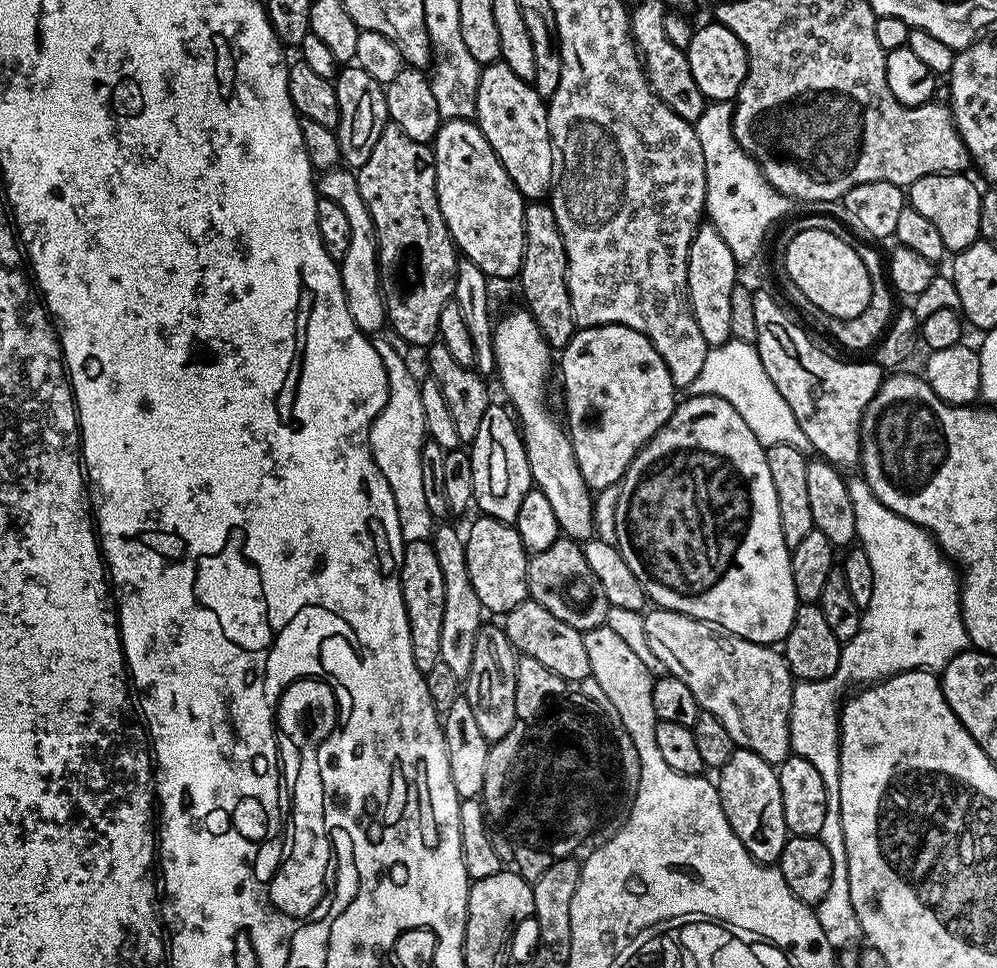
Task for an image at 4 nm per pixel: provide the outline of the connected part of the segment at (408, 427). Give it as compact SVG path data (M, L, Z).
M384 334L373 335L371 341L374 350L378 350L382 358L382 366L386 366L388 383L386 406L382 406L368 435L372 457L378 470L382 470L382 478L386 478L390 486L390 494L394 494L394 506L398 510L400 533L404 541L428 540L434 531L434 517L430 514L430 505L426 502L422 483L422 446L426 439L426 422L422 414L421 381L416 380L415 374L408 369L403 354Z

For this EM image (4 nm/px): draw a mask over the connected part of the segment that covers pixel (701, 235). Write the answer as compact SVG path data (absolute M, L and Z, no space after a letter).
M701 223L694 238L690 242L688 255L688 301L694 314L694 322L698 322L698 330L702 330L702 338L710 346L724 344L732 339L730 330L730 294L738 282L738 265L734 254L730 254L730 246L722 242L722 234L713 228L711 223Z

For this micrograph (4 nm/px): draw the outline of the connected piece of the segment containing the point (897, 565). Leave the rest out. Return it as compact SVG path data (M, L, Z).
M863 478L848 480L850 502L854 502L854 522L856 540L863 548L866 558L870 558L870 567L874 569L874 594L870 594L870 606L863 609L858 634L850 638L848 644L840 649L840 661L834 679L796 680L792 686L790 698L790 742L792 752L804 756L829 782L838 776L838 747L840 744L840 717L838 700L836 704L836 683L868 686L873 682L896 676L899 672L917 670L942 670L959 652L969 647L964 619L960 613L960 585L958 572L947 556L941 552L936 541L929 536L925 528L894 514L870 490Z

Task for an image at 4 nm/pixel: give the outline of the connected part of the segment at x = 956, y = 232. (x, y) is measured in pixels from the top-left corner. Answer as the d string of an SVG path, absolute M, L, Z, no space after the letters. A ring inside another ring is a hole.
M964 174L923 176L918 178L918 182L909 184L906 188L907 203L937 228L945 249L952 254L969 248L975 240L980 239L978 214L981 189L976 188L975 182L967 180L966 177Z

